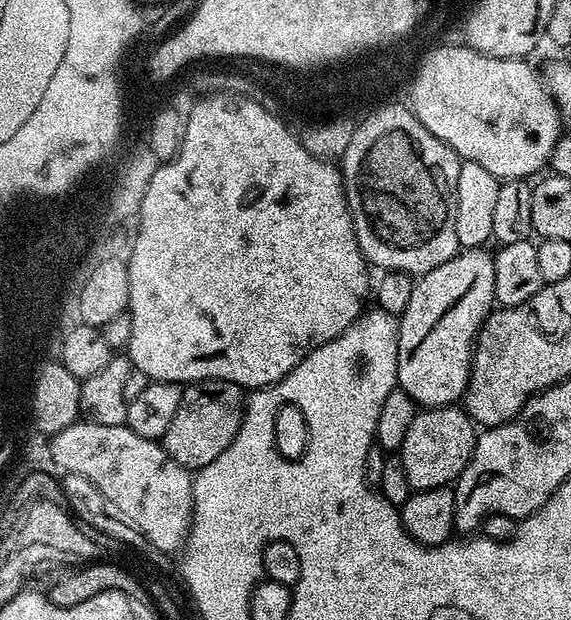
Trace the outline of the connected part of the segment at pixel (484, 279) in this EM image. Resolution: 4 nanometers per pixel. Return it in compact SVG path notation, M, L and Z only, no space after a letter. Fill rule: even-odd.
M463 248L454 254L445 264L428 274L420 274L414 279L413 296L399 319L399 343L397 344L398 389L404 390L411 398L415 395L415 344L425 336L427 328L437 328L445 316L463 302L463 306L473 306L489 312L494 305L493 268L495 259L487 248ZM473 302L473 304L471 304Z

